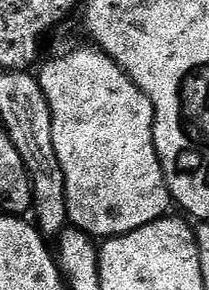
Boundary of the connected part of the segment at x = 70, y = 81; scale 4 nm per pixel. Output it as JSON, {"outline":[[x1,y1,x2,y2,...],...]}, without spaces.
{"outline":[[98,47,91,49,75,49,72,53,67,53,64,57,55,57,43,70,38,70,37,76,39,86,49,103,51,112,51,122,53,123,53,147,57,150,57,159,61,163,61,171,65,171,65,195,67,196,67,220,74,228,80,229,92,239,106,239,125,235,129,231,137,231,137,227,145,227,145,223,153,223,159,217,168,216,173,202,171,192,167,190,167,180,163,174,163,168,159,162,159,156,155,150,155,136,153,127,155,126,155,108,153,103,139,90,137,83,129,79,126,71,112,59,108,53,104,53]]}

